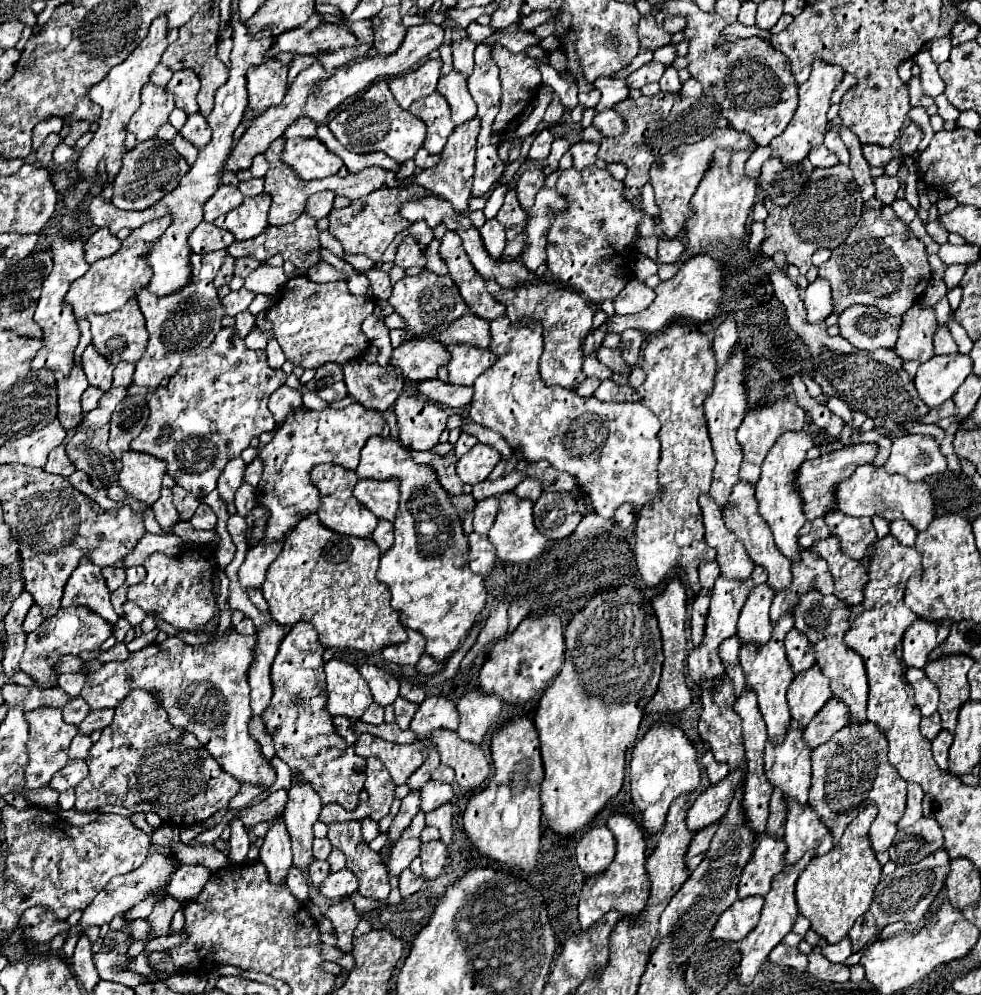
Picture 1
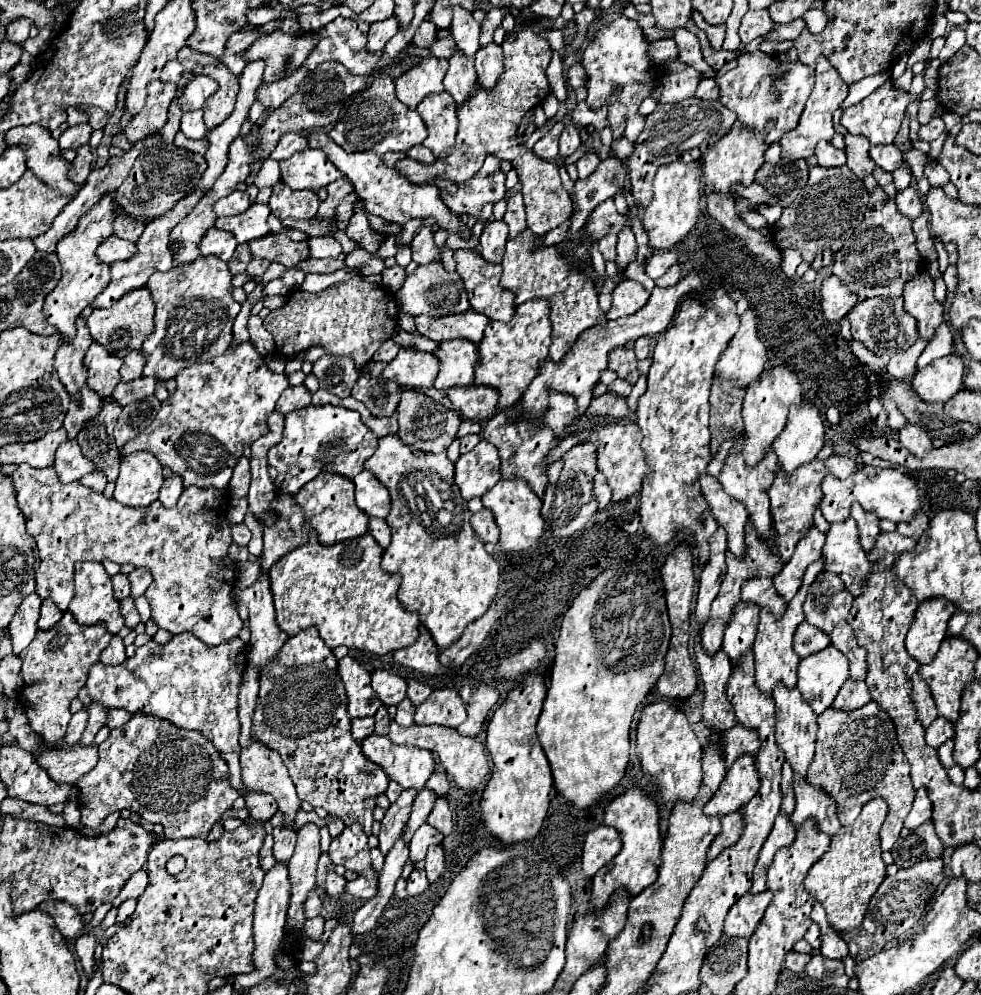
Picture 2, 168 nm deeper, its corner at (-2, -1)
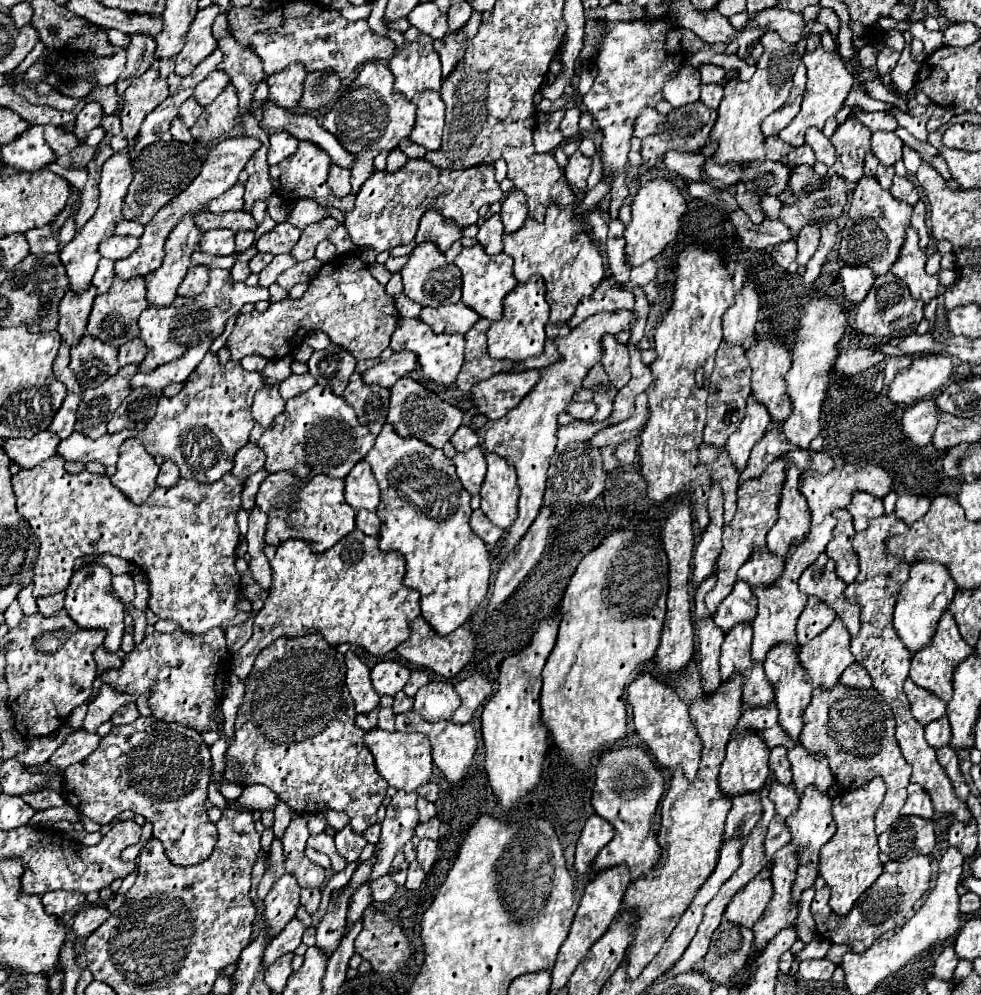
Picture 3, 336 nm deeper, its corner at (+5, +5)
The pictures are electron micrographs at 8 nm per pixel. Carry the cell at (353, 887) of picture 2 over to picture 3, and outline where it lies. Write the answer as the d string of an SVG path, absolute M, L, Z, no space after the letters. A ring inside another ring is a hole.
M383 876L375 880L371 886L373 886L373 900L377 902L385 902L397 892L397 884L391 880L391 876Z

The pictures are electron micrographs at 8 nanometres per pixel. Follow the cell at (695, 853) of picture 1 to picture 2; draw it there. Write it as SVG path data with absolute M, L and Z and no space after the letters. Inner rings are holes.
M732 812L732 814L726 814L726 816L722 818L722 830L720 830L720 834L714 838L714 842L710 844L708 858L706 858L708 862L714 860L714 856L720 854L722 848L726 848L726 846L730 846L730 844L734 844L734 842L738 840L738 836L740 836L740 832L742 832L742 820L740 820L738 816L740 816L738 812Z

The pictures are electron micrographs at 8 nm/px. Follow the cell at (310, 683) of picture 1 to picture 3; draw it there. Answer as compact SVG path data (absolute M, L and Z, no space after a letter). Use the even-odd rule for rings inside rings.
M319 634L301 638L283 636L267 646L257 656L251 676L245 680L245 696L235 718L235 736L225 752L227 766L221 780L241 786L263 784L299 814L317 814L323 810L345 812L351 818L351 828L359 834L373 826L389 786L377 774L373 756L363 744L365 730L355 724L357 712L347 692L345 670L345 656Z

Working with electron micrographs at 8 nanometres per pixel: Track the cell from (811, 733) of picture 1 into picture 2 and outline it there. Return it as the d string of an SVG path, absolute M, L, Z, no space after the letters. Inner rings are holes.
M846 680L846 684L840 688L840 692L834 698L830 708L832 710L856 710L856 708L862 708L868 702L870 702L868 686L864 682Z

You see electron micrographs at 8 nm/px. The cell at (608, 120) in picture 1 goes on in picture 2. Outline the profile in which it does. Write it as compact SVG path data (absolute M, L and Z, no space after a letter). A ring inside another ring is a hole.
M636 114L636 116L628 118L626 120L626 128L624 128L624 138L628 138L630 142L634 142L638 138L638 134L642 132L642 128L644 128L644 116Z

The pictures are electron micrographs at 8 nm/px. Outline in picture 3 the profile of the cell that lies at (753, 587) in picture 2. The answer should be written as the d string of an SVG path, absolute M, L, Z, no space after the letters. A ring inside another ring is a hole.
M759 548L759 552L751 554L751 560L743 564L737 572L739 580L745 580L747 584L771 584L775 582L783 572L783 560L779 556L771 556L767 548Z

